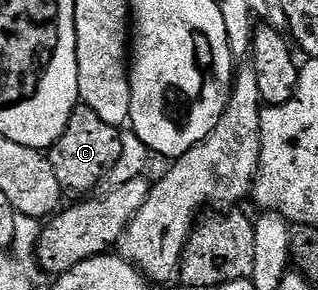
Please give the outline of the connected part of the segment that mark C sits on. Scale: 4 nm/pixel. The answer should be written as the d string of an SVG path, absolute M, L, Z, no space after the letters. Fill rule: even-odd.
M79 105L75 107L58 142L49 148L48 158L63 192L75 191L82 195L85 191L92 190L105 175L109 176L122 162L122 131L108 125L108 121L92 113L90 107Z

